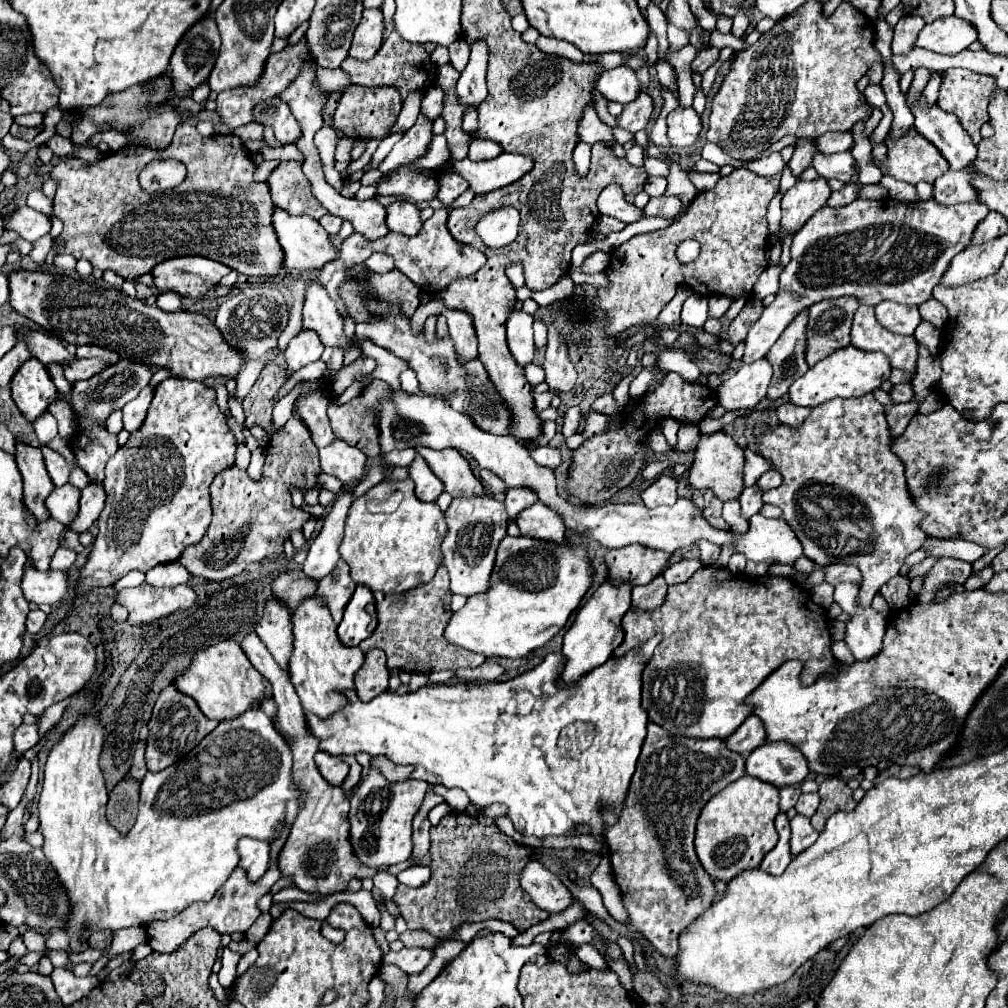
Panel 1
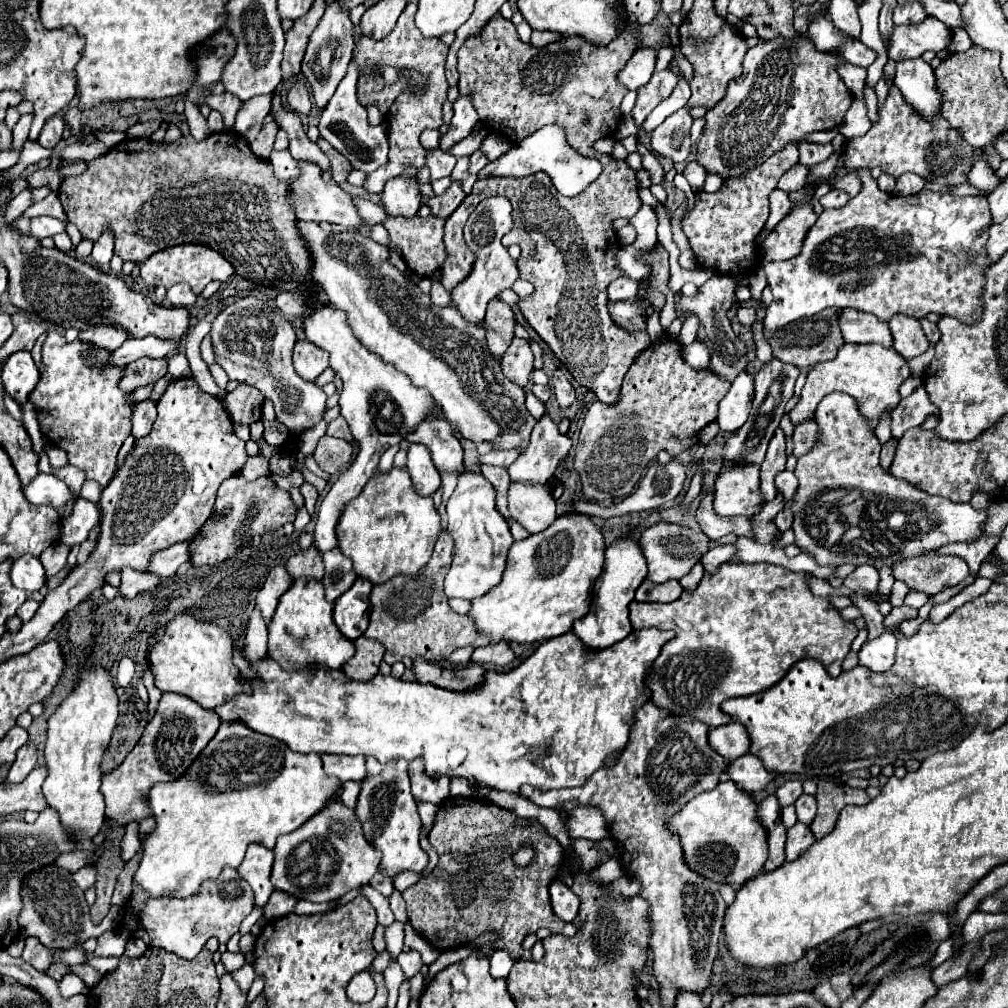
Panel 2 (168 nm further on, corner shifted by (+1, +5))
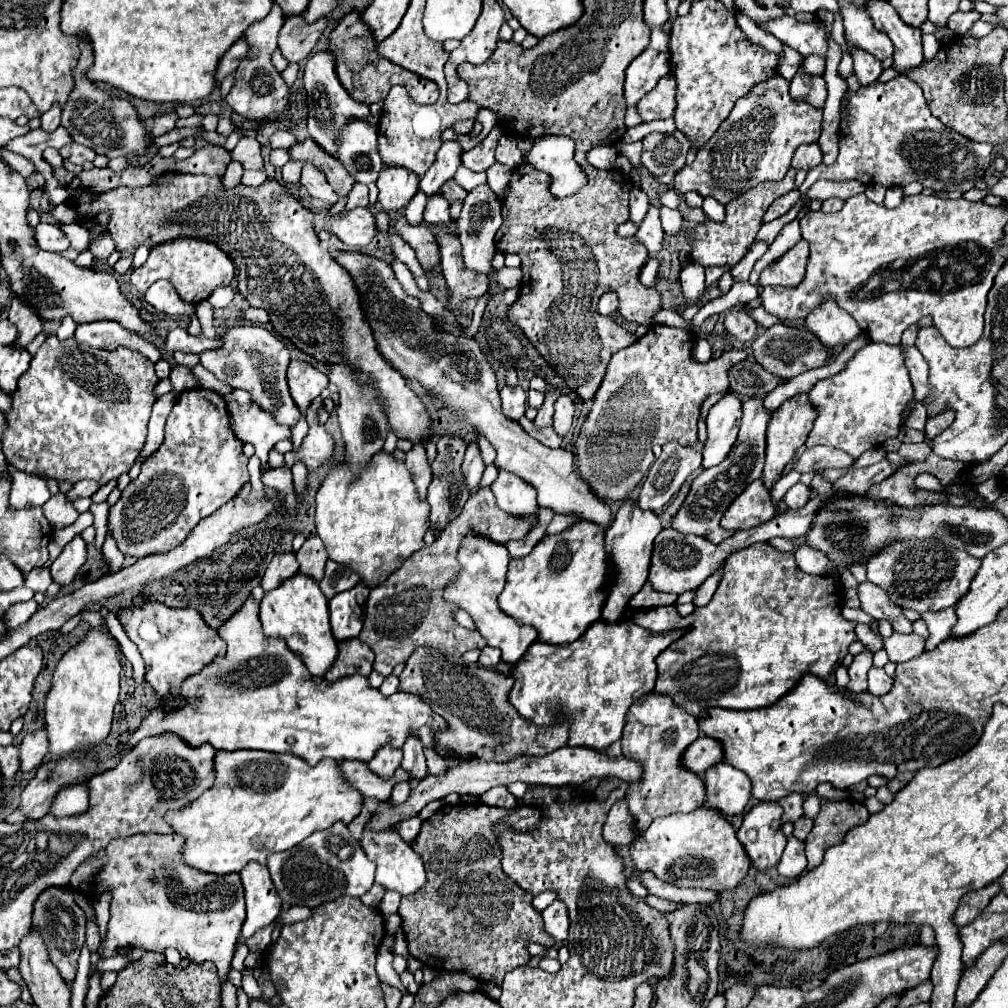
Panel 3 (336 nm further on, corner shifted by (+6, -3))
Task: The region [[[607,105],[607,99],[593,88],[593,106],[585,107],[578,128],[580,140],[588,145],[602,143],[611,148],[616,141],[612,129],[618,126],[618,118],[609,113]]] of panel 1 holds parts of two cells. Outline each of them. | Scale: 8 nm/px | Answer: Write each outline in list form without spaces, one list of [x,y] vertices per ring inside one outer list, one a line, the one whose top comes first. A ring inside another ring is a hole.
[[[593,88],[593,108],[595,111],[597,111],[597,116],[599,116],[601,121],[613,129],[618,126],[618,118],[612,116],[609,113],[607,105],[607,99],[605,99],[604,96],[601,95],[601,93],[599,93],[596,88]]]
[[[593,106],[585,107],[578,128],[579,138],[591,146],[596,145],[596,143],[602,143],[611,148],[613,141],[616,141],[613,131],[597,115],[597,111]]]

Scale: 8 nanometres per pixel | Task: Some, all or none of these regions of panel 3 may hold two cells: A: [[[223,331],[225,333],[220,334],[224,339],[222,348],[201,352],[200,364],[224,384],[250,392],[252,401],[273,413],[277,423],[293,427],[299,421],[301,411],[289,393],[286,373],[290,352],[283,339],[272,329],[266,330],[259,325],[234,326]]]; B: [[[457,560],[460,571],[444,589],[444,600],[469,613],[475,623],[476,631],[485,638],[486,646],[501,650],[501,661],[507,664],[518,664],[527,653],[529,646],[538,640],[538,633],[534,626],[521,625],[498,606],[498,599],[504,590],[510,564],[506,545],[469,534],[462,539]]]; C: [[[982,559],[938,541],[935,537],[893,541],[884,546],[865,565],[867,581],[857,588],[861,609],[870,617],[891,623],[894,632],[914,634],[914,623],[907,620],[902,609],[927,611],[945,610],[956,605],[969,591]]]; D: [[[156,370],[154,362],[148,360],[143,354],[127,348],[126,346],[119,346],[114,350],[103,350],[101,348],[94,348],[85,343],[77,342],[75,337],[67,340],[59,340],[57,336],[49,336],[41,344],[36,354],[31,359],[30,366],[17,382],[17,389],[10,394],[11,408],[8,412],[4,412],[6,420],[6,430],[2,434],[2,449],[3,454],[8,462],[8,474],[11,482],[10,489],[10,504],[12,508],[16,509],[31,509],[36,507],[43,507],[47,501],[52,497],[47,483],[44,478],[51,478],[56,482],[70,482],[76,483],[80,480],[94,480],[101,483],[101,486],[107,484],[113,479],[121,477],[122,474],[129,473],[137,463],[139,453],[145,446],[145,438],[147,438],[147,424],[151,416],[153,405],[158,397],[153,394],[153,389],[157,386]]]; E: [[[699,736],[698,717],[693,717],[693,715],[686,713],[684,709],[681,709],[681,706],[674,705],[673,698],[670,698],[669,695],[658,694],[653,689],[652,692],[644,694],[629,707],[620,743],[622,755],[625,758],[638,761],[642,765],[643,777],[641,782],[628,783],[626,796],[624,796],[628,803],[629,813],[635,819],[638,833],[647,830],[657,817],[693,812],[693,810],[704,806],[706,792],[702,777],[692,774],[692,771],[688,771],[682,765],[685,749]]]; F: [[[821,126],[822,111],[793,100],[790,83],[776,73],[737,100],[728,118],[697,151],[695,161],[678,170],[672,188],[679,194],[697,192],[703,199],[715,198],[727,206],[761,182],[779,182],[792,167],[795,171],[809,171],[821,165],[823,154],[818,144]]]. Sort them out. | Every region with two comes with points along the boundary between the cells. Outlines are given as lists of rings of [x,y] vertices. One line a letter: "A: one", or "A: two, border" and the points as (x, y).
A: one
B: one
C: two, border (867, 581), (878, 585), (890, 599), (902, 608)
D: two, border (8, 465), (11, 464), (22, 471), (33, 473), (43, 479)
E: one
F: two, border (817, 143), (803, 143), (792, 156), (790, 161), (792, 166)

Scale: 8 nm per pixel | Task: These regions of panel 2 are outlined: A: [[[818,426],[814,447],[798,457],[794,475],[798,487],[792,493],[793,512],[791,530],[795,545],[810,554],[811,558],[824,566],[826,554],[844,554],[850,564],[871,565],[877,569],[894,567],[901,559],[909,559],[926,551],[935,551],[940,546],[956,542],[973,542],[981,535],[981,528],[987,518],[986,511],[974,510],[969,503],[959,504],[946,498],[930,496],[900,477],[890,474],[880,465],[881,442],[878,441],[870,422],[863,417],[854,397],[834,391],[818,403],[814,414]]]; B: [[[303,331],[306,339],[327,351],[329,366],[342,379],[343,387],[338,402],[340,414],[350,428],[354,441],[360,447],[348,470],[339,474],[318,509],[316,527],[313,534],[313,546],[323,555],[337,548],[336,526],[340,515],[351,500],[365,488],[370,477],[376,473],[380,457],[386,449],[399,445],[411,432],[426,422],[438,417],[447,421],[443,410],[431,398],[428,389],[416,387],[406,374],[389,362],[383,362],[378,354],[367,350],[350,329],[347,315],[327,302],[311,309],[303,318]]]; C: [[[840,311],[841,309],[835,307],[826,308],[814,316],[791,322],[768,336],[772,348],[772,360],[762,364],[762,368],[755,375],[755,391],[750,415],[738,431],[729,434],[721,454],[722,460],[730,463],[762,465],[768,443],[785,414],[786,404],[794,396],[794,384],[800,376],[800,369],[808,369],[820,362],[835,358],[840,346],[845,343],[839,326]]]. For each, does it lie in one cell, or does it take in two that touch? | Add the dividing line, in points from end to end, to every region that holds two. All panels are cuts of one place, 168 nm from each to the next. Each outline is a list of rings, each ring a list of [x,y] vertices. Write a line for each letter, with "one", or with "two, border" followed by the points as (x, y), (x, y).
A: one
B: one
C: two, border (773, 357), (788, 364), (793, 364), (799, 369)

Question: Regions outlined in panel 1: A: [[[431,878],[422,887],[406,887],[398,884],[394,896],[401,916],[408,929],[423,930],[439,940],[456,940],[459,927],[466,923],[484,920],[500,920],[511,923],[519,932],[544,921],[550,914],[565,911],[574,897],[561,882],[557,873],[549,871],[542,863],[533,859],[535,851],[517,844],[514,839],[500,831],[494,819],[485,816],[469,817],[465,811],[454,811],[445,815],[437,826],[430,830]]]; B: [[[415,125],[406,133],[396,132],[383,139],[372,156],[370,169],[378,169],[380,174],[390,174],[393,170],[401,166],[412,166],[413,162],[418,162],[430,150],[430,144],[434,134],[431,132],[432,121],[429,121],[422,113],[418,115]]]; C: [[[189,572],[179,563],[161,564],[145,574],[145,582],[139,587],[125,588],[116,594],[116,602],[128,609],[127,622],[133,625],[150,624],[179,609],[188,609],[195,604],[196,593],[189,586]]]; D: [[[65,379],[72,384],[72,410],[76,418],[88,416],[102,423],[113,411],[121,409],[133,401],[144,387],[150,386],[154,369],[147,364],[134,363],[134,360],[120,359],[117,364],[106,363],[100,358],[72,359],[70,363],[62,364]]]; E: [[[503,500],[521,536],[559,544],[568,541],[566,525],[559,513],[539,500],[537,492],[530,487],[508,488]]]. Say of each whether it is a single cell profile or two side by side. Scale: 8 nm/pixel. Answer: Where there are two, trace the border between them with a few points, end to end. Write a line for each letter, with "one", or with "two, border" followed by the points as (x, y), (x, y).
A: two, border (533, 860), (520, 871), (520, 886), (540, 908), (550, 913)
B: two, border (404, 133), (392, 145), (390, 151), (377, 166), (378, 168)
C: two, border (145, 582), (153, 586), (187, 584)
D: two, border (110, 364), (98, 374), (94, 374), (86, 379), (79, 379), (72, 384)
E: two, border (538, 500), (524, 507), (512, 518)

